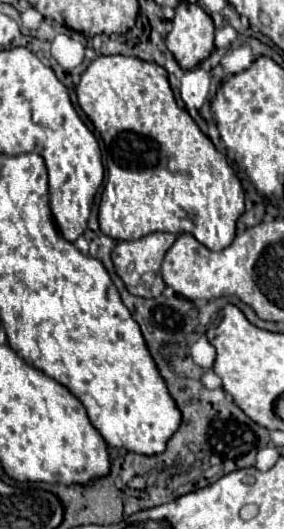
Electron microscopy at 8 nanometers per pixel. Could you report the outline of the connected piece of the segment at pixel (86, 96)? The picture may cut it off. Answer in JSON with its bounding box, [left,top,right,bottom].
[76,55,244,251]

